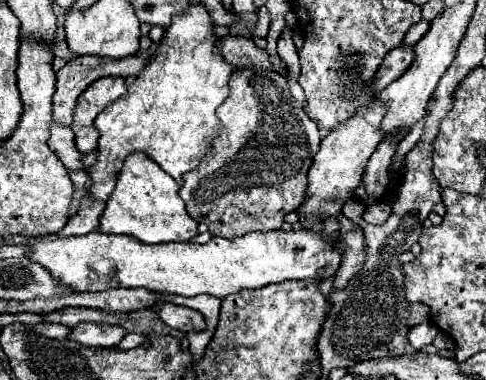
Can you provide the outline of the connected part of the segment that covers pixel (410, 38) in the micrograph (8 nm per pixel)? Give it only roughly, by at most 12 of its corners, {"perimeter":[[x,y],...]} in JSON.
{"perimeter":[[426,20],[408,30],[404,44],[416,42],[428,32],[430,24]]}

